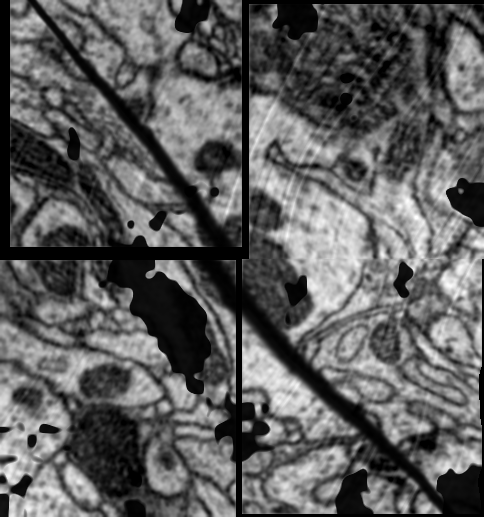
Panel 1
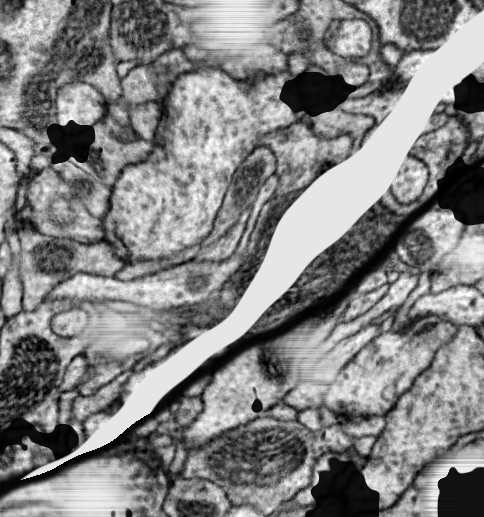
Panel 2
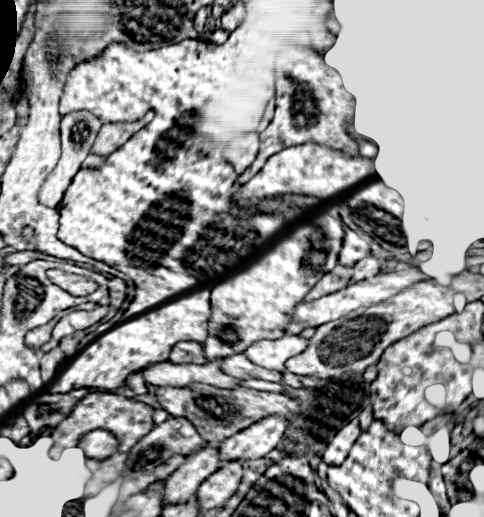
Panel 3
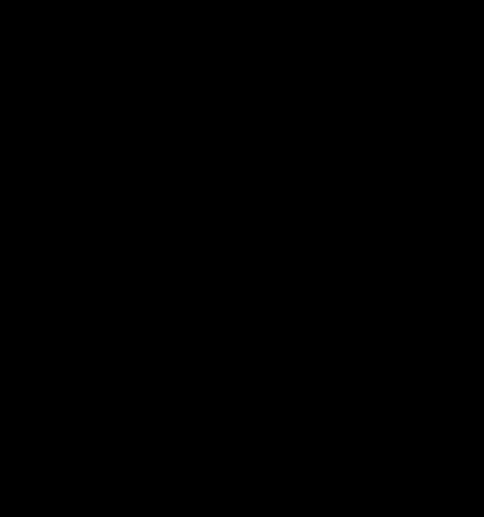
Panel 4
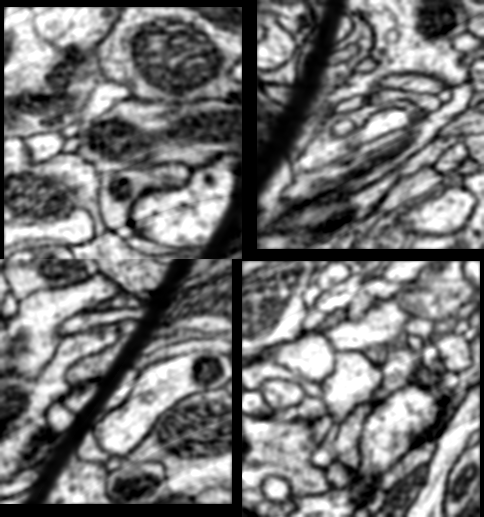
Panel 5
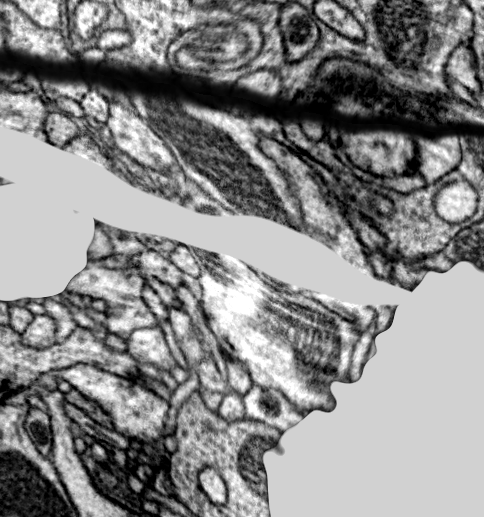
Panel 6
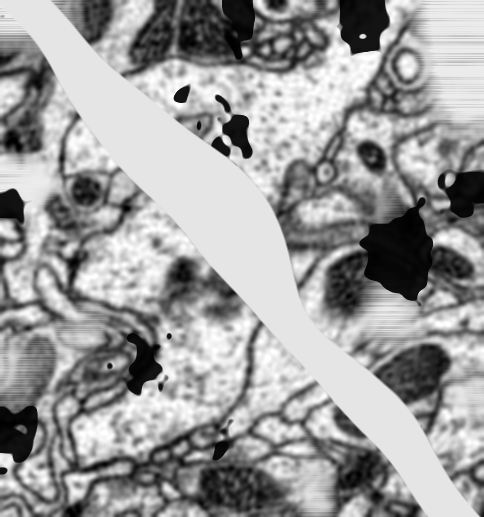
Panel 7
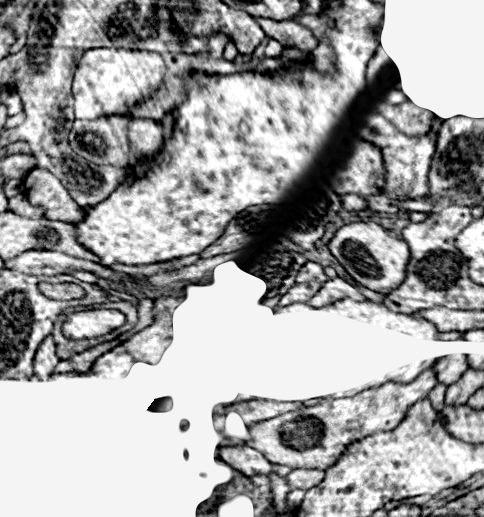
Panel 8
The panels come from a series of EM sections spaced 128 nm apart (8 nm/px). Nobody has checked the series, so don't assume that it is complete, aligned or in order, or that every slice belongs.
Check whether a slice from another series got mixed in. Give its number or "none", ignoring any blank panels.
none

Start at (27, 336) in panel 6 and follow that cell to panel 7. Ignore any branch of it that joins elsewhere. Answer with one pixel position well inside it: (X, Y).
(479, 315)

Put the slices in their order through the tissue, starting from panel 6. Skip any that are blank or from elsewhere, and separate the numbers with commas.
6, 5, 2, 8, 7, 3, 1

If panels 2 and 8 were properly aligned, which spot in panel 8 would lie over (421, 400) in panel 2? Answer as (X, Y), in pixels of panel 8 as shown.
(356, 462)

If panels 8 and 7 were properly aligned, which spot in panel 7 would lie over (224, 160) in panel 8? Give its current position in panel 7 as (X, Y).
(260, 125)

